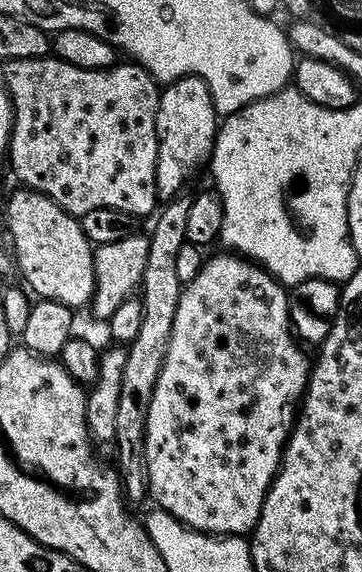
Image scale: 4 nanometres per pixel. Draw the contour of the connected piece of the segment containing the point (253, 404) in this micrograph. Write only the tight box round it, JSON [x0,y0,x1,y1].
[145,253,311,537]

